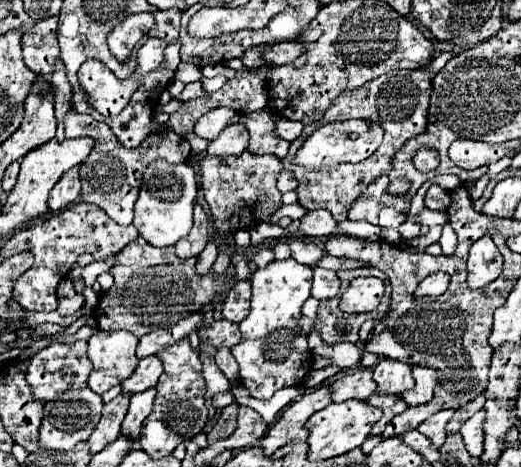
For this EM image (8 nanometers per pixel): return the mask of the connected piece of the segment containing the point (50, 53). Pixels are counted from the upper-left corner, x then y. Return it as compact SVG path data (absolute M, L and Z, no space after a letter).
M57 17L41 19L25 31L21 39L23 61L37 75L51 75L55 61L59 59L57 43Z

